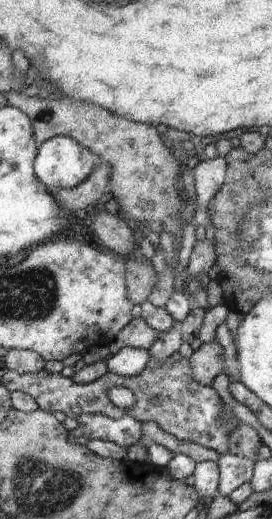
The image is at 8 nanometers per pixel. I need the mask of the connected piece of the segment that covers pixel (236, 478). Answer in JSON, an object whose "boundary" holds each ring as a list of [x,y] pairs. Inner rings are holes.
{"boundary":[[[229,452],[217,460],[220,474],[218,494],[229,496],[242,484],[249,483],[254,471],[254,462],[245,457],[238,457]]]}

